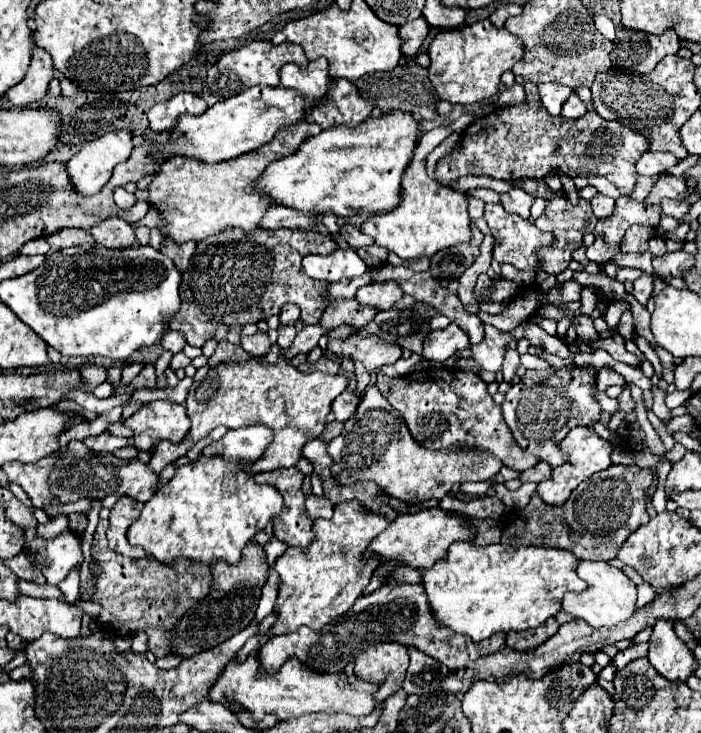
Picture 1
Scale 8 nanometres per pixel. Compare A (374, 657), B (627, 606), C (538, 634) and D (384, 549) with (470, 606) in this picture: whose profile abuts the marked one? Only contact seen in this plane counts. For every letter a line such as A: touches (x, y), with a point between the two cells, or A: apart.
A: apart
B: touches (575, 591)
C: touches (525, 629)
D: touches (446, 554)

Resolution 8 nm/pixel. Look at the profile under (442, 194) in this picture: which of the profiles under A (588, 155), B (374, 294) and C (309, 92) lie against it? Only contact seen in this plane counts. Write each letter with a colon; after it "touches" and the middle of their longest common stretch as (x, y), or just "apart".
A: touches (470, 124)
B: apart
C: apart

